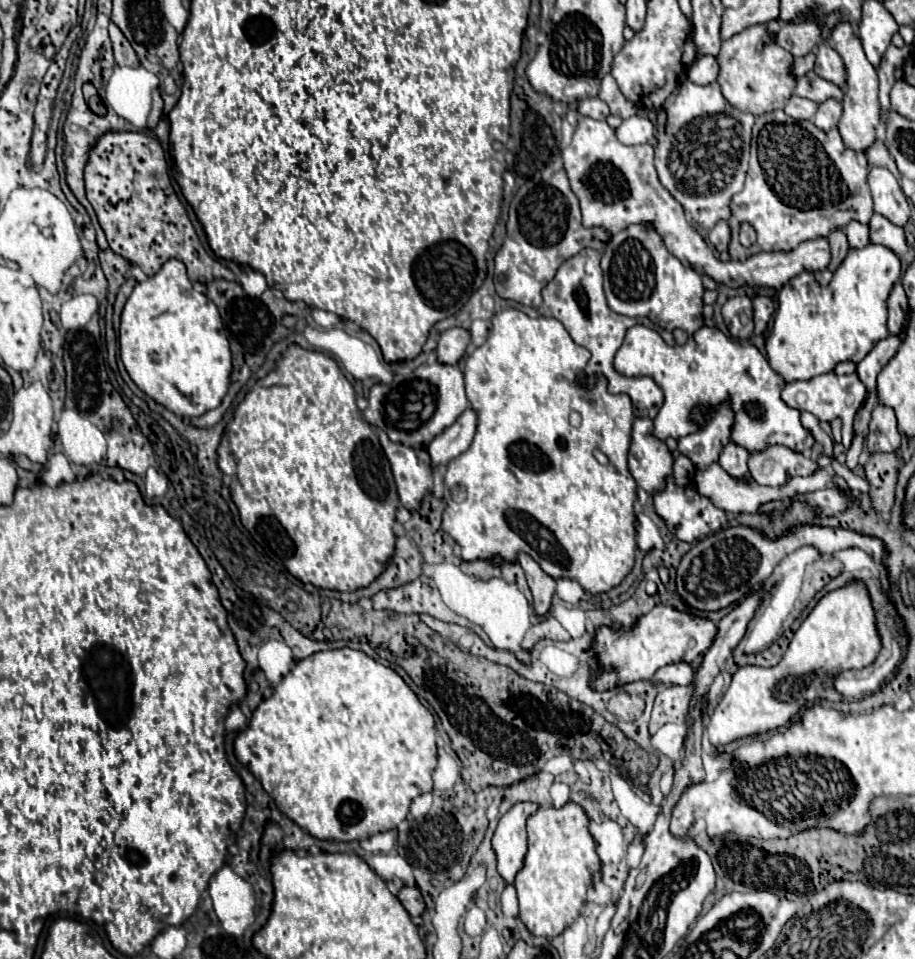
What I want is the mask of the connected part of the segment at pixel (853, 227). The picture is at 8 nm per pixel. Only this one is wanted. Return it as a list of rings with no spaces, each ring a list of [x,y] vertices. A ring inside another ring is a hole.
[[[850,221],[846,225],[846,235],[848,235],[848,243],[850,247],[866,247],[870,243],[870,225],[868,223],[858,223],[858,221]]]

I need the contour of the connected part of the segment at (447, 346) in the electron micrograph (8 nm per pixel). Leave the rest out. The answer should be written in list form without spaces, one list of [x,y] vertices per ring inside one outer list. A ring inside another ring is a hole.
[[[462,327],[446,329],[440,335],[440,341],[436,347],[438,361],[446,363],[446,365],[456,365],[458,359],[466,353],[468,343],[470,343],[470,331],[468,329],[462,329]]]

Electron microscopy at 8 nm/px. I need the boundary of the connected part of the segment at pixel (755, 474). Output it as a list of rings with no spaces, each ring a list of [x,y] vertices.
[[[770,445],[764,451],[754,451],[748,459],[748,469],[752,479],[758,485],[780,487],[786,483],[788,473],[796,475],[812,475],[818,469],[818,463],[802,453],[796,453],[782,445]]]

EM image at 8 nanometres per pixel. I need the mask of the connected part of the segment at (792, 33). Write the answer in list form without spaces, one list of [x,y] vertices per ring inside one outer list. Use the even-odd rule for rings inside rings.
[[[804,21],[802,25],[782,25],[776,35],[776,43],[794,57],[800,57],[816,49],[818,41],[822,39],[820,35],[818,25],[812,21]]]

